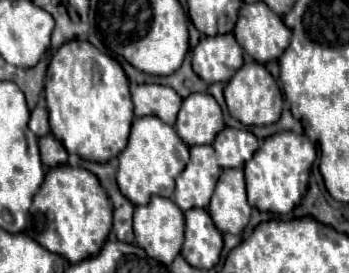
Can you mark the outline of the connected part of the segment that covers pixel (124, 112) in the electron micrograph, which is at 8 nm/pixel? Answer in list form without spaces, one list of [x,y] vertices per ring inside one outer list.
[[[71,39],[69,43],[63,43],[55,55],[49,61],[47,77],[45,77],[45,101],[49,111],[49,125],[55,139],[59,139],[69,153],[77,153],[83,159],[105,163],[111,157],[117,157],[129,137],[131,121],[133,121],[133,101],[129,93],[129,79],[121,65],[101,53],[95,45],[89,41]]]

